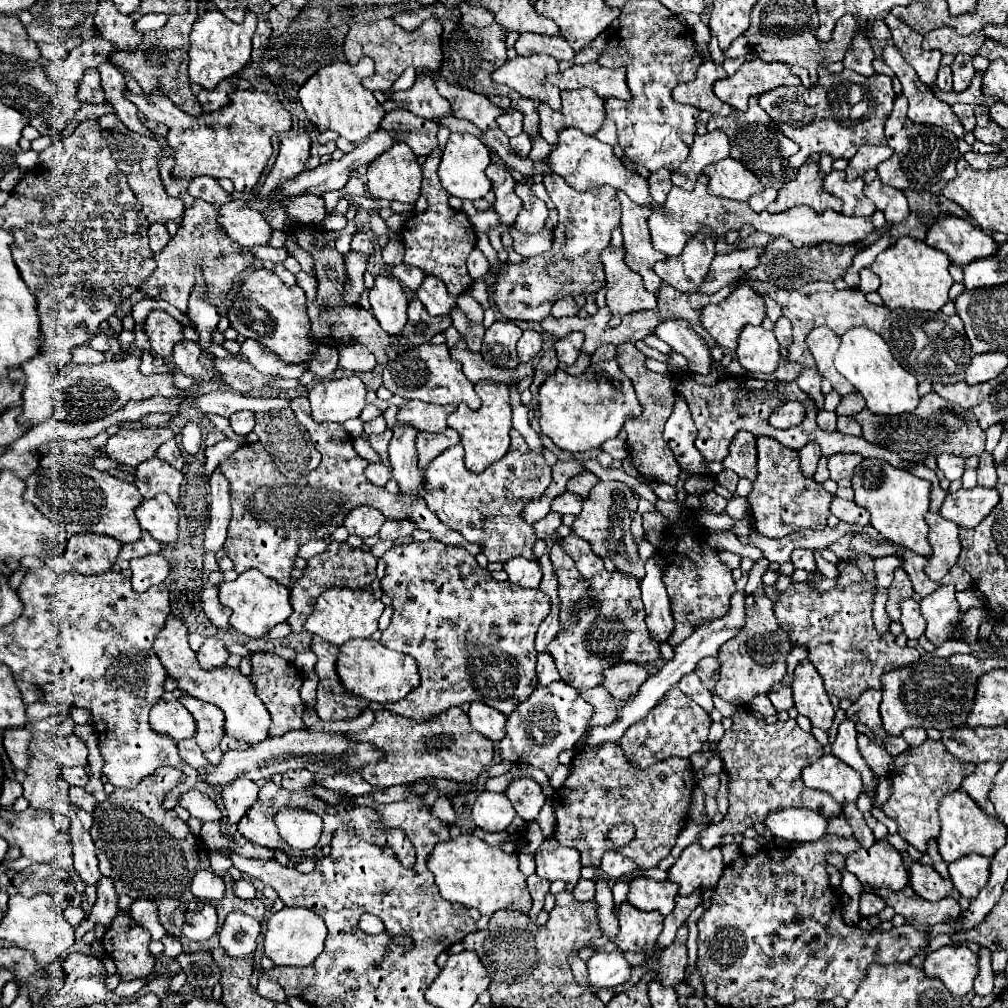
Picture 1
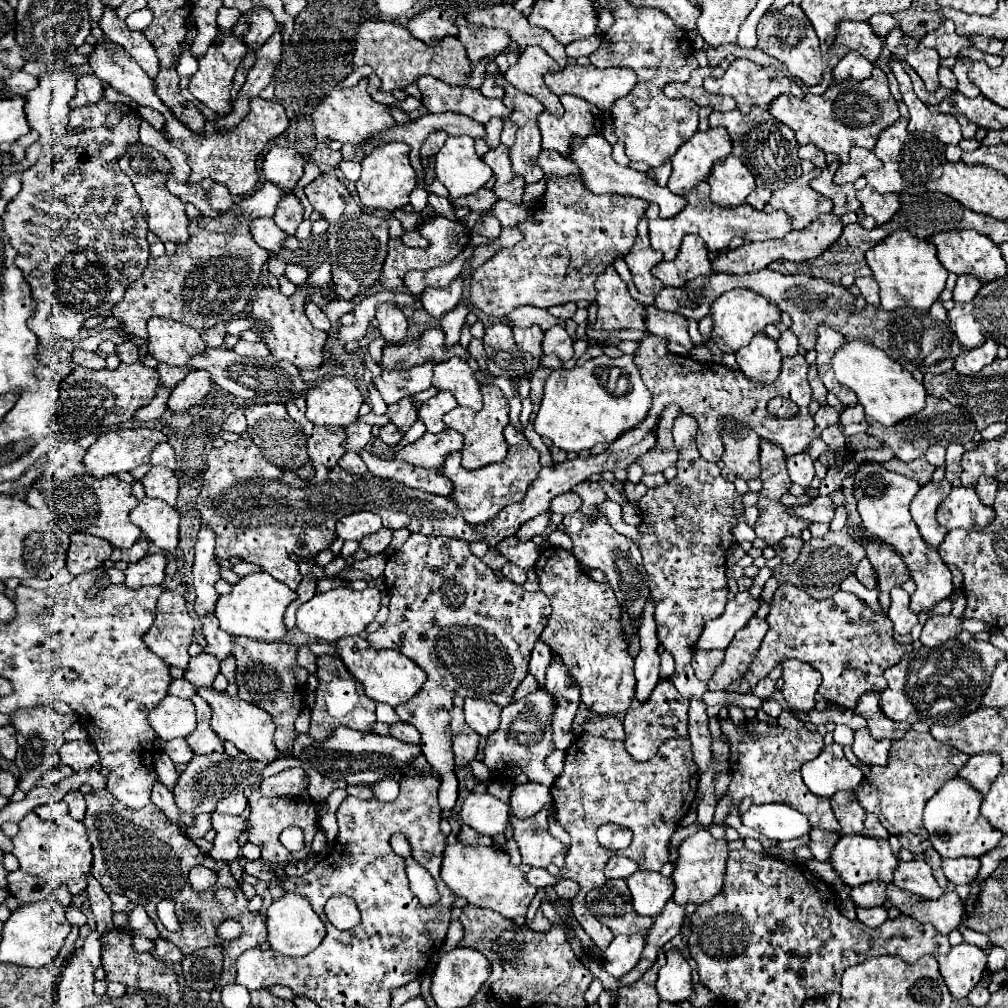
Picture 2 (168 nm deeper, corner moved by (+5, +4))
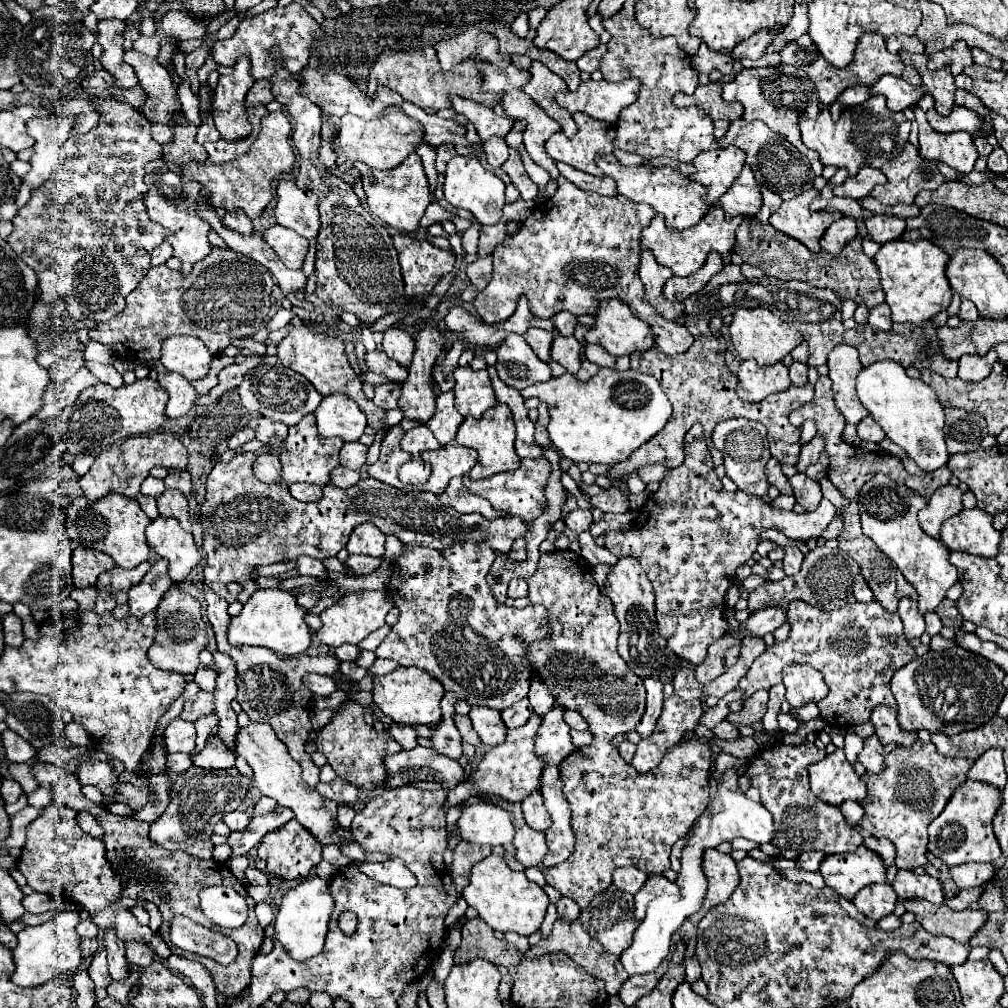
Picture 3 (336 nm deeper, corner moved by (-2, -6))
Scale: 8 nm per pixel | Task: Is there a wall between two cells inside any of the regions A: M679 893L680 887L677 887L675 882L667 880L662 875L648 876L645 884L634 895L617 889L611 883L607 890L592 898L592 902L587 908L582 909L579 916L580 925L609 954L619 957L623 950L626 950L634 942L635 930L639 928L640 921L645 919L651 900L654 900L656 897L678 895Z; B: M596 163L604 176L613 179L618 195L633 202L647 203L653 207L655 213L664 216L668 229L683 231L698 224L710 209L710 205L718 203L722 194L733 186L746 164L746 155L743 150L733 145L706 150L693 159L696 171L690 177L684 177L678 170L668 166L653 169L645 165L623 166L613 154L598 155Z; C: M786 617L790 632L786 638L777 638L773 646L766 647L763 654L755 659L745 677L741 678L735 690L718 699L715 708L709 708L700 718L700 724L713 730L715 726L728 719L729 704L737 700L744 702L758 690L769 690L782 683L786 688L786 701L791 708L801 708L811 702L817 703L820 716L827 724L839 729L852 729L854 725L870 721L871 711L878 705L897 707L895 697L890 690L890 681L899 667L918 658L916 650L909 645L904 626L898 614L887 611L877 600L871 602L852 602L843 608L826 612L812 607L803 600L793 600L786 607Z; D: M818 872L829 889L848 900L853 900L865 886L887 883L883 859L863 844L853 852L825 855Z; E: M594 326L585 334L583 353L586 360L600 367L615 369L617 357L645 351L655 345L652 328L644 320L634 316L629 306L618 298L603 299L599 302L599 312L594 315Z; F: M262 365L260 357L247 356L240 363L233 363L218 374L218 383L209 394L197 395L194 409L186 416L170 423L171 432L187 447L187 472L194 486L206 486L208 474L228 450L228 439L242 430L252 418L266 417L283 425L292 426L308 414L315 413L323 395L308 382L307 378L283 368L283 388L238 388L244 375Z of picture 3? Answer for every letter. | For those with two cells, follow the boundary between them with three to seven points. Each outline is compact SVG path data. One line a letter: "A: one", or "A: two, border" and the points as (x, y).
A: two, border (634, 895), (633, 915), (639, 921)
B: two, border (690, 177), (692, 181), (697, 181), (706, 189), (701, 196), (710, 204)
C: two, border (782, 682), (781, 672), (789, 664), (810, 665), (822, 676), (828, 690), (818, 703)
D: one
E: two, border (586, 343), (600, 345), (616, 357)
F: two, border (237, 388), (228, 389), (213, 403), (195, 406)

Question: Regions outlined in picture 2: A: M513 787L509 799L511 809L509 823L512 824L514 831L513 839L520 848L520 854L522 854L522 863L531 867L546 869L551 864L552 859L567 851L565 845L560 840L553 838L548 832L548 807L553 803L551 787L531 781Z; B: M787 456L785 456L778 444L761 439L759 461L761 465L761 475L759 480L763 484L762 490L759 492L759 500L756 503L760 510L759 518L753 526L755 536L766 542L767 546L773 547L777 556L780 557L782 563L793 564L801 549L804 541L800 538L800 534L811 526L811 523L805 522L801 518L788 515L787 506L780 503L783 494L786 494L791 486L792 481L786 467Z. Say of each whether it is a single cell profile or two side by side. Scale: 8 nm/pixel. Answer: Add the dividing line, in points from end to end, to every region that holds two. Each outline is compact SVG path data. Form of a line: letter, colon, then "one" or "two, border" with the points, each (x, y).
A: two, border (548, 805), (525, 818), (519, 818), (511, 814)
B: two, border (799, 536), (785, 535), (772, 546)

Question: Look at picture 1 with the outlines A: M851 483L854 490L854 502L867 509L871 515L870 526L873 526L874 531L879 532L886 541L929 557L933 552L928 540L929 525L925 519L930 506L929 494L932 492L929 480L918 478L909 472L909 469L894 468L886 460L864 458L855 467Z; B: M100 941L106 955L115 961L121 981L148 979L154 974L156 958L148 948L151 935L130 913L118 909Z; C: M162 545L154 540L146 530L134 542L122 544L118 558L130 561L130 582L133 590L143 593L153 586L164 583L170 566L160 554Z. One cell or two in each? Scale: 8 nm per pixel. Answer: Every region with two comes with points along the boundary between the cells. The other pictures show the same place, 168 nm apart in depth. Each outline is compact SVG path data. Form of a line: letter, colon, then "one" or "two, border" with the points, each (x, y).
A: one
B: one
C: two, border (159, 553), (142, 555), (130, 561)

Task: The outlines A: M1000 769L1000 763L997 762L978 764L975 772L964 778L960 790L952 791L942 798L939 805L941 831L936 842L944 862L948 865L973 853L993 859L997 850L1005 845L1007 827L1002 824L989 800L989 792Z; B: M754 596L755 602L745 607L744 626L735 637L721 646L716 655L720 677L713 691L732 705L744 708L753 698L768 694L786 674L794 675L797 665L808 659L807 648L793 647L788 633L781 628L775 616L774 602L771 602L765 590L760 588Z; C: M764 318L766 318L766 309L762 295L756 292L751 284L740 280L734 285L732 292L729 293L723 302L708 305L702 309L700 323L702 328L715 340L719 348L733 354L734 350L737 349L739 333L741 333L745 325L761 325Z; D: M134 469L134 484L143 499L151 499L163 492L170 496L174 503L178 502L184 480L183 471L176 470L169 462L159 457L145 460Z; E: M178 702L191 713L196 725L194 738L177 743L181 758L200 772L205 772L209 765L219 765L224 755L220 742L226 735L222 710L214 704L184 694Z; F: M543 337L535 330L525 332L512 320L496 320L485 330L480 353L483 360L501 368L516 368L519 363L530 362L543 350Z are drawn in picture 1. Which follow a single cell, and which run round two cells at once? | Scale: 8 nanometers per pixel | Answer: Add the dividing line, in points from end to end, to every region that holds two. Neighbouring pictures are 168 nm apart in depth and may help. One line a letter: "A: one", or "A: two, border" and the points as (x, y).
A: two, border (961, 789), (987, 815), (999, 820)
B: two, border (794, 647), (787, 656), (786, 673)
C: one
D: one
E: two, border (194, 736), (198, 747), (210, 764)
F: two, border (523, 331), (515, 345), (517, 359), (520, 362)

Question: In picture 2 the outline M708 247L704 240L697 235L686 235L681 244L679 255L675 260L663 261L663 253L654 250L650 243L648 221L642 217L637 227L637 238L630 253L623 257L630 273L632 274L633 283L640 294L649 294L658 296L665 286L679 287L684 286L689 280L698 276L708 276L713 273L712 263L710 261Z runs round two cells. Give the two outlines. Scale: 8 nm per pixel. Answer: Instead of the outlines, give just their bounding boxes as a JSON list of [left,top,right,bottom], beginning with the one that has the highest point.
[[623,217,665,296],[651,235,713,286]]

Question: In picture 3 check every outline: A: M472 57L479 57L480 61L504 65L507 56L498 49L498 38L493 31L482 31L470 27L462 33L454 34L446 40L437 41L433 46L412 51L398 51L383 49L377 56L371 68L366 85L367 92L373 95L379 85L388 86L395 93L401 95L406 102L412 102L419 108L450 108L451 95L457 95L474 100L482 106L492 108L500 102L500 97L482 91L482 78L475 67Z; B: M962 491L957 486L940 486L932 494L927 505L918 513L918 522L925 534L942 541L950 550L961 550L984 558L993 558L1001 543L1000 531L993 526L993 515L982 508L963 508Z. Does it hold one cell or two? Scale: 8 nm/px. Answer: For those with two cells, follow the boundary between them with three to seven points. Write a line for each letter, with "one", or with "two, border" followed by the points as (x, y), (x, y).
A: two, border (433, 46), (439, 65), (444, 70), (448, 70), (468, 58), (471, 59)
B: two, border (963, 509), (951, 515), (940, 526), (939, 534), (941, 540)

